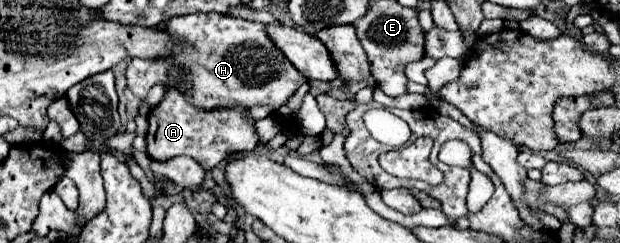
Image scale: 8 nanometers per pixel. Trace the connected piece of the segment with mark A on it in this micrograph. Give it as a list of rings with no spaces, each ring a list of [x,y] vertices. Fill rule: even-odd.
[[[175,88],[167,90],[161,104],[149,114],[147,154],[153,160],[169,160],[185,154],[197,160],[205,170],[211,170],[231,154],[255,150],[257,142],[255,122],[251,120],[247,108],[199,112],[197,108],[191,108],[191,104],[187,104],[187,96]]]

